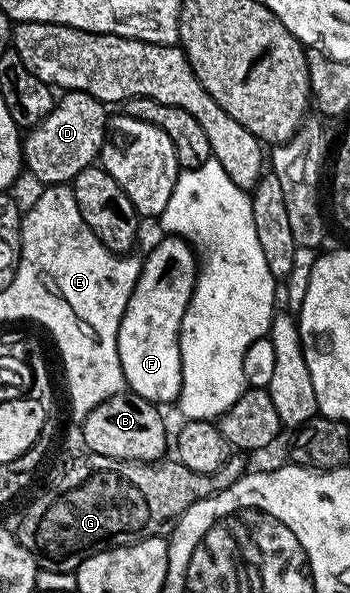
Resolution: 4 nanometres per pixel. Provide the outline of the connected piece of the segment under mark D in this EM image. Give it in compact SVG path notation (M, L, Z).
M66 91L57 98L52 110L39 125L25 134L22 160L25 172L31 173L43 186L73 182L80 171L99 160L108 137L107 106L87 93Z

